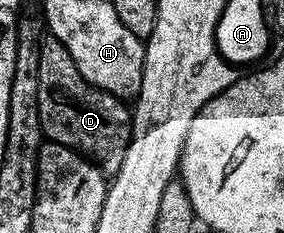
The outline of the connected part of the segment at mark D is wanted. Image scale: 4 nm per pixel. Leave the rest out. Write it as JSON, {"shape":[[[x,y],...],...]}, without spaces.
{"shape":[[[45,36],[39,48],[39,124],[48,141],[84,154],[112,176],[129,146],[131,110],[122,99],[92,86],[71,60],[65,45],[55,37]]]}

